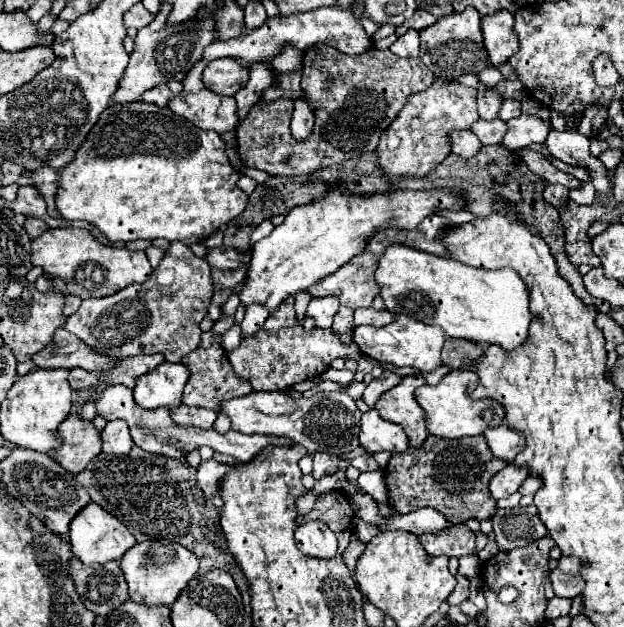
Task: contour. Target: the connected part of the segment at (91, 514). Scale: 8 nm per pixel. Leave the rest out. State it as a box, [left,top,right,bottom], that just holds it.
[70,503,136,565]

